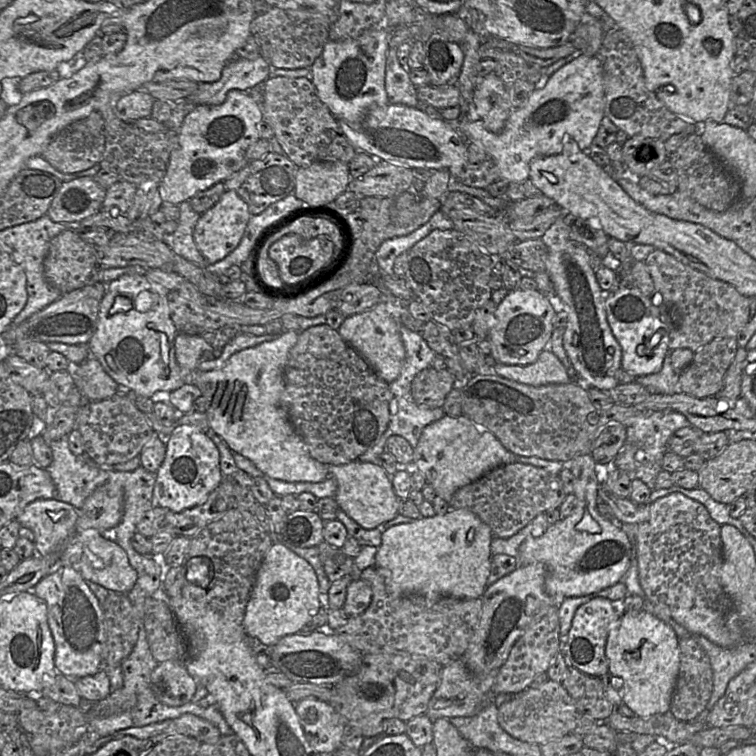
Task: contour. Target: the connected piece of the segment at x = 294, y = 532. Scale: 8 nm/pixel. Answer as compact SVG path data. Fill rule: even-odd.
M297 510L285 520L283 541L302 548L318 546L324 541L323 527L324 521L316 511Z

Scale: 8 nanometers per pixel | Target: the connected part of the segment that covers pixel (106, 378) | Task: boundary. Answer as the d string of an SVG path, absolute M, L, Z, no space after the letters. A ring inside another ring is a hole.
M91 355L80 363L69 361L68 372L85 401L100 401L117 392L118 384Z

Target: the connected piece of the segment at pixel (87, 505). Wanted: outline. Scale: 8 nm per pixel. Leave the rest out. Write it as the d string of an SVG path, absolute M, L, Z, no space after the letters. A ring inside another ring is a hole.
M104 484L97 487L83 502L80 509L77 509L78 518L75 522L74 532L79 533L86 529L95 529L100 533L114 528L121 520L123 513L123 491L117 484Z

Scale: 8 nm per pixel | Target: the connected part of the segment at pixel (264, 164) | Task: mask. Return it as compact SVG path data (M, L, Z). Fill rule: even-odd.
M270 151L261 159L247 161L240 170L225 181L218 182L210 188L196 193L188 201L194 211L202 214L219 200L225 190L233 190L246 203L249 213L256 215L264 211L269 205L293 193L297 168L284 154Z

